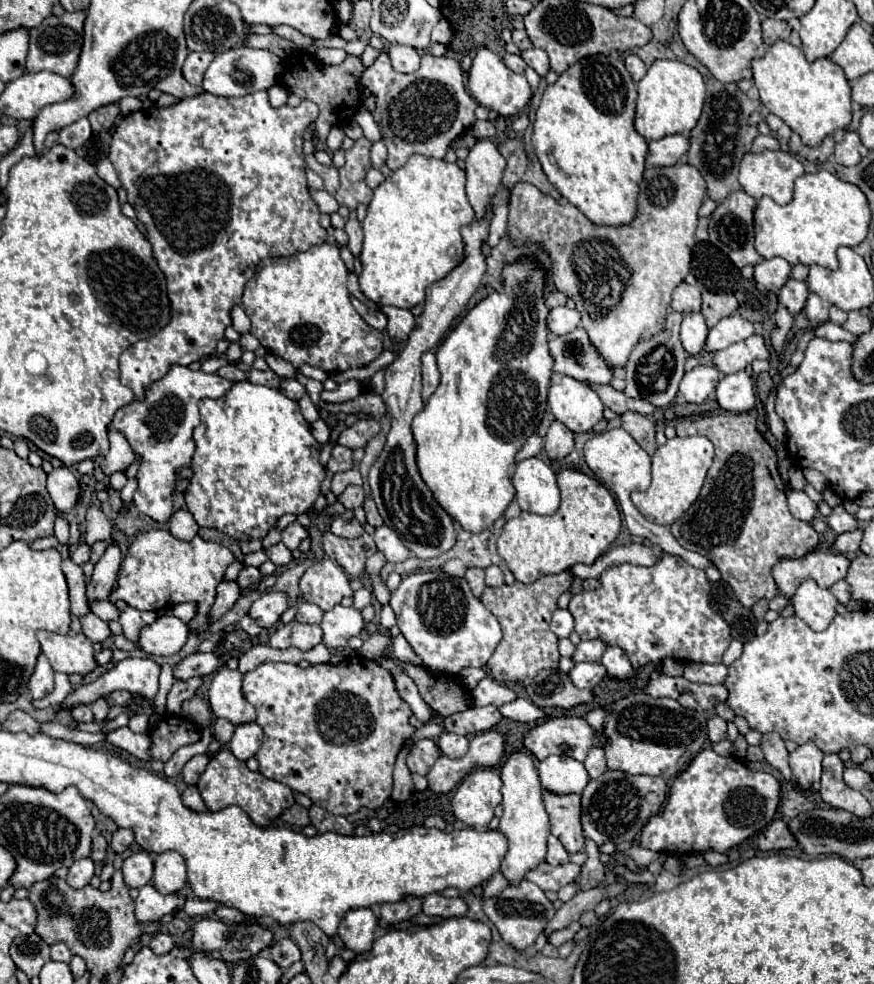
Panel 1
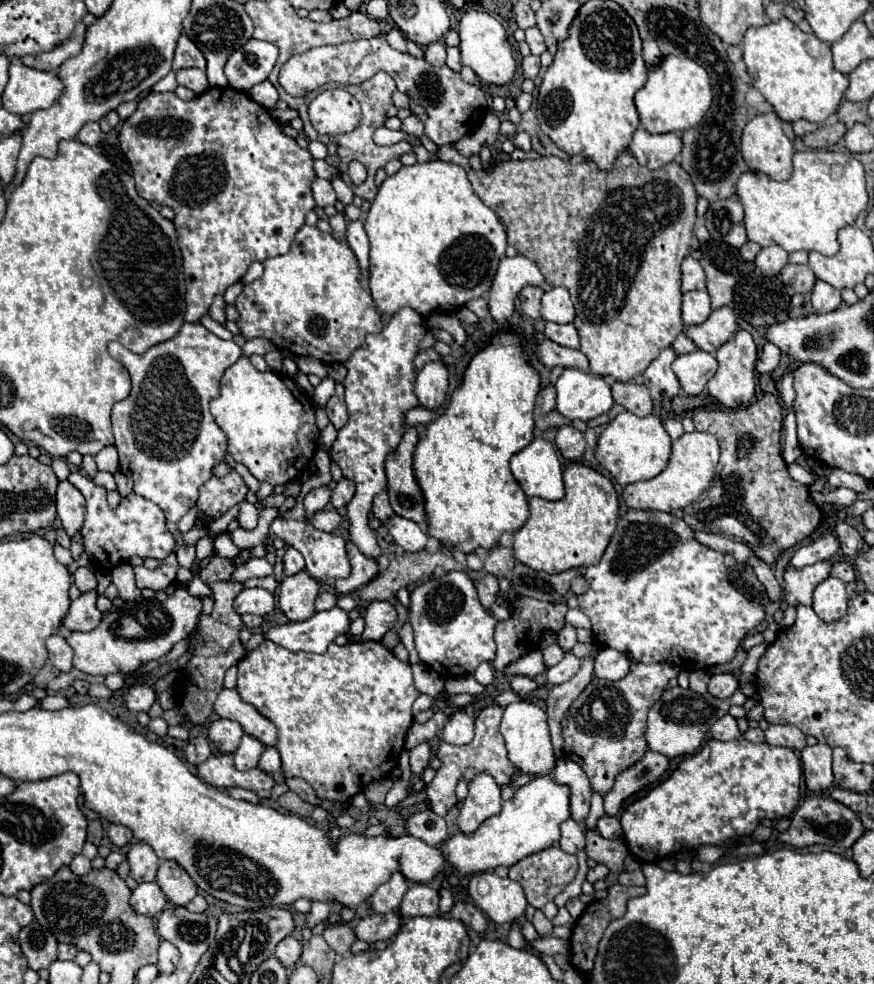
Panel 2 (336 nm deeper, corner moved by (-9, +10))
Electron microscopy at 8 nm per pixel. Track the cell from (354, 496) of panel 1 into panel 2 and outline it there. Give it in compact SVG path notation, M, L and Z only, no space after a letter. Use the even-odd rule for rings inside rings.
M340 479L338 485L336 485L336 489L332 491L332 495L334 495L332 505L334 505L336 509L346 507L346 505L350 503L350 499L354 497L354 493L356 493L356 485L354 485L350 479Z

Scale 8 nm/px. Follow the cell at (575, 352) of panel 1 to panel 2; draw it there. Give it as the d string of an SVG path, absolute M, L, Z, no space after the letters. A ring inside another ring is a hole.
M546 323L546 329L544 329L544 335L562 345L562 347L570 347L570 349L580 349L580 335L576 331L576 327L572 323L568 325L558 325L558 323Z

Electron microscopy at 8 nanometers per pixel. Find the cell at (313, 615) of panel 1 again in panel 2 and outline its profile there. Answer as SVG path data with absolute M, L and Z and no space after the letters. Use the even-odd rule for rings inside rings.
M328 591L320 593L320 595L318 595L318 599L316 599L316 611L332 609L332 607L336 605L336 601L338 601L338 597L336 597L334 593L328 593Z

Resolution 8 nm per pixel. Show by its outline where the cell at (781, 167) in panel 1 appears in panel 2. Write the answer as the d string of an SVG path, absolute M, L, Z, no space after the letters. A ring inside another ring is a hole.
M756 115L752 121L748 121L748 125L744 127L742 133L742 157L746 161L746 165L752 171L762 171L768 177L776 179L776 181L788 181L792 177L792 157L794 157L796 149L792 145L792 141L784 135L782 131L782 121L772 115Z

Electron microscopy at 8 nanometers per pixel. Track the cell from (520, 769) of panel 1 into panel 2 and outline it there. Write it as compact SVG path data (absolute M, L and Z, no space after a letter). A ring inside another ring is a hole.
M526 701L510 703L504 709L504 719L500 723L500 733L506 741L508 759L518 773L540 777L540 775L550 775L554 771L556 757L554 757L554 751L552 751L550 729L548 729L548 723L546 723L546 713L538 705L526 703Z

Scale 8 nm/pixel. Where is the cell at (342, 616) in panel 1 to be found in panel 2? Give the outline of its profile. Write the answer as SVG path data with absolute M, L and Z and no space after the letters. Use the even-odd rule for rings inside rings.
M332 607L328 611L318 611L314 613L310 619L300 621L300 623L286 623L286 625L278 625L278 627L270 627L268 631L264 631L264 639L272 641L280 647L286 647L290 651L310 651L310 653L324 653L328 649L328 645L338 637L350 631L350 617L346 611L342 611L340 607Z

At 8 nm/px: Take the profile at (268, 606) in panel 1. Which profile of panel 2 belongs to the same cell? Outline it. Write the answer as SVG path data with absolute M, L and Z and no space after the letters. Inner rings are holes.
M244 589L234 601L234 609L240 615L244 613L268 615L274 609L274 603L276 603L274 595L268 593L266 589Z

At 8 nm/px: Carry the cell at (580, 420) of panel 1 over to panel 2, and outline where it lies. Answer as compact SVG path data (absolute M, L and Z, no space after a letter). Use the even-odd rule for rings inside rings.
M564 369L556 383L556 409L570 421L590 421L608 413L612 403L608 383L580 369Z

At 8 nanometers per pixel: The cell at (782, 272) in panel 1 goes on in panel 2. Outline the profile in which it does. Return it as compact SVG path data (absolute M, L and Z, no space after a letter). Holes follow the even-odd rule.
M770 245L764 247L758 255L756 255L756 267L764 273L764 275L776 275L784 269L784 265L788 263L788 253L778 247L778 245Z

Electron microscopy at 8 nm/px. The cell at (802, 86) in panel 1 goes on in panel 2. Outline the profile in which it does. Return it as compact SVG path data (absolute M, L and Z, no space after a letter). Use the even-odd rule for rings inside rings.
M780 19L744 35L744 61L752 77L752 85L776 109L782 121L808 119L824 123L840 109L848 89L848 77L834 69L830 45L814 33L802 33L790 19Z

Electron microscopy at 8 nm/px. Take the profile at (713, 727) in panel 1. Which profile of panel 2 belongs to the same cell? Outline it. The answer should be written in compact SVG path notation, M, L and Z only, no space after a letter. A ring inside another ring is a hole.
M726 713L722 719L718 719L718 721L712 725L710 733L712 733L712 737L714 737L714 739L720 739L720 741L738 739L738 737L742 735L742 733L740 733L740 729L738 729L736 719L734 719L730 713Z

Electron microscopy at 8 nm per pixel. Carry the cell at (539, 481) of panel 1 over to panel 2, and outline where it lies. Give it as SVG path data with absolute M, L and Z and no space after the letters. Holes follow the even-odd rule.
M538 437L528 447L510 459L510 469L518 485L528 497L558 501L564 497L562 463L556 449L546 439Z

